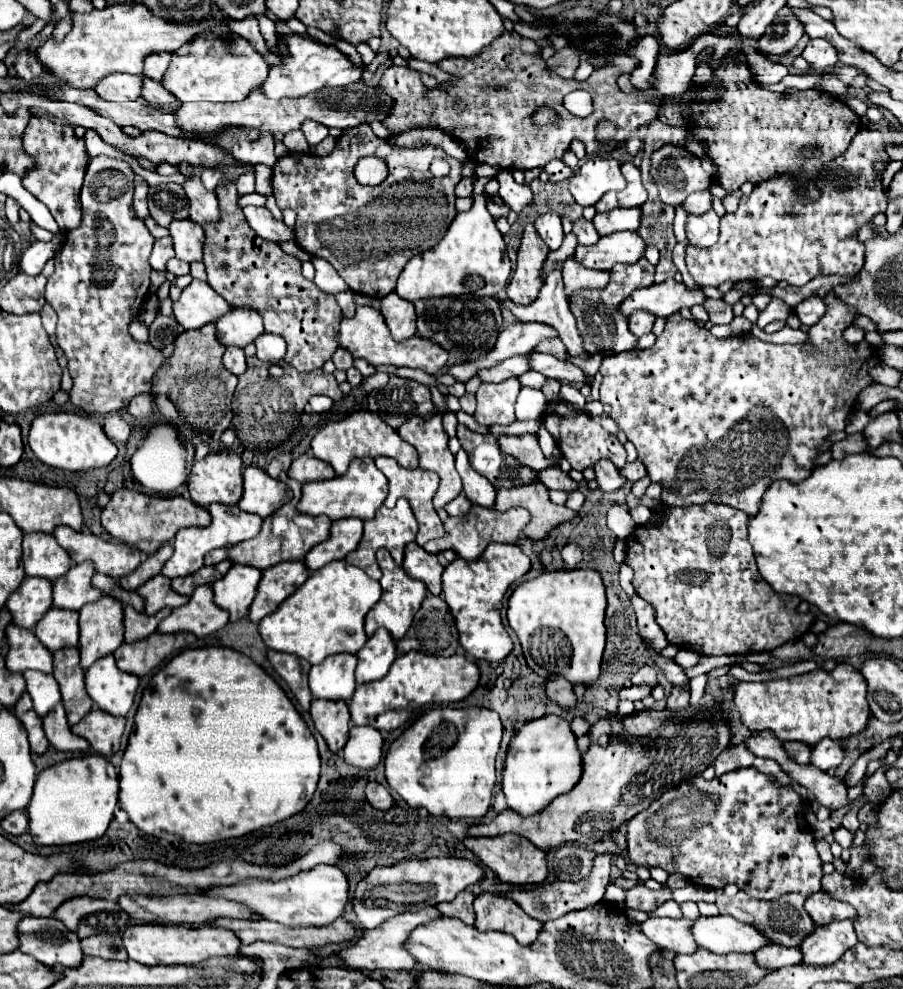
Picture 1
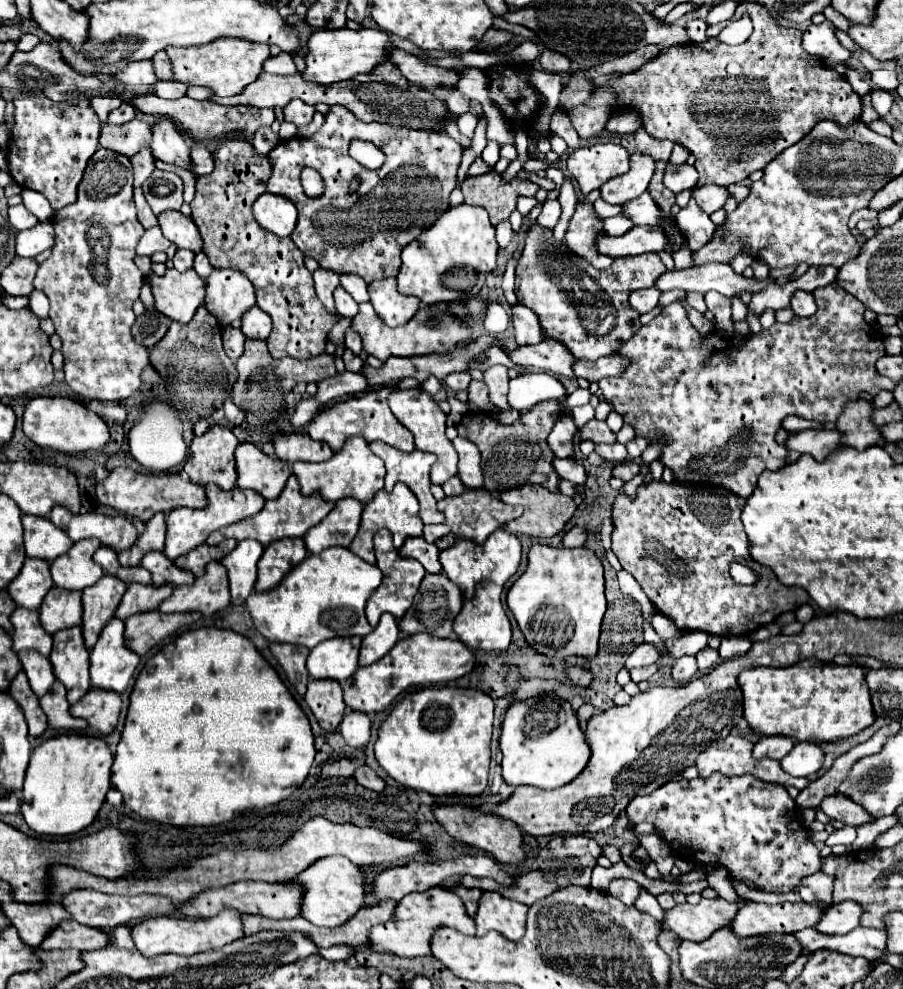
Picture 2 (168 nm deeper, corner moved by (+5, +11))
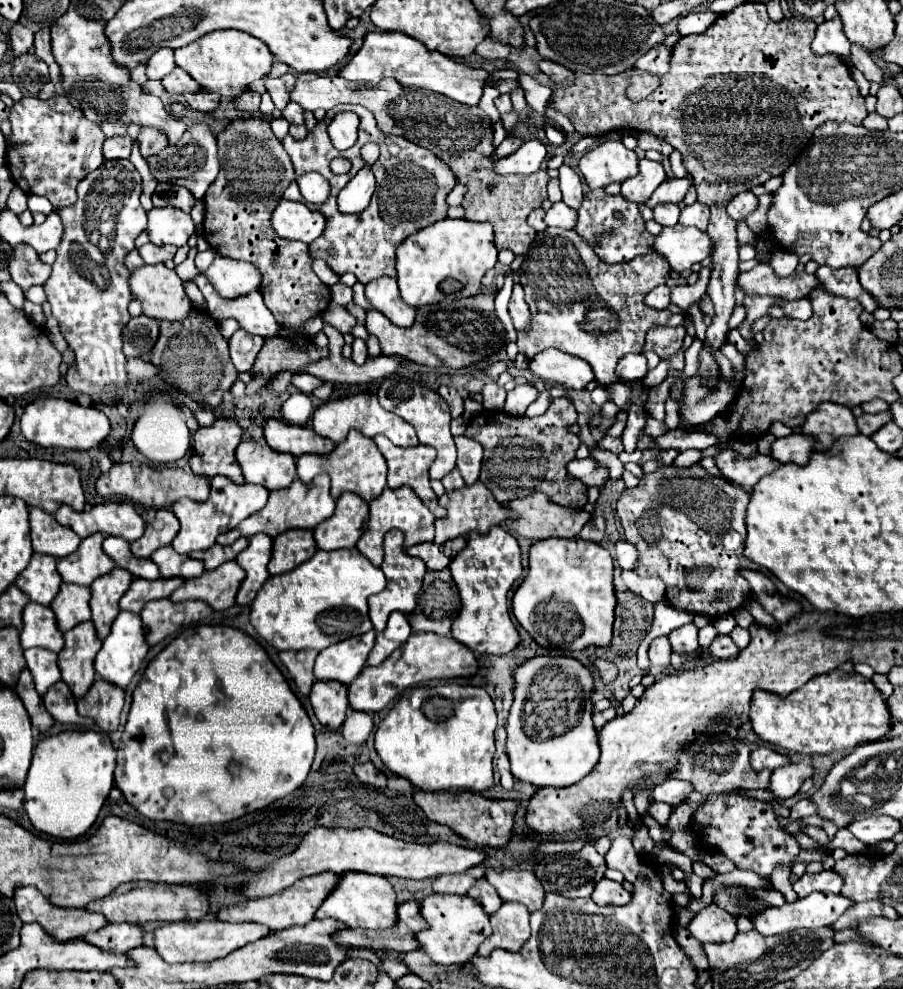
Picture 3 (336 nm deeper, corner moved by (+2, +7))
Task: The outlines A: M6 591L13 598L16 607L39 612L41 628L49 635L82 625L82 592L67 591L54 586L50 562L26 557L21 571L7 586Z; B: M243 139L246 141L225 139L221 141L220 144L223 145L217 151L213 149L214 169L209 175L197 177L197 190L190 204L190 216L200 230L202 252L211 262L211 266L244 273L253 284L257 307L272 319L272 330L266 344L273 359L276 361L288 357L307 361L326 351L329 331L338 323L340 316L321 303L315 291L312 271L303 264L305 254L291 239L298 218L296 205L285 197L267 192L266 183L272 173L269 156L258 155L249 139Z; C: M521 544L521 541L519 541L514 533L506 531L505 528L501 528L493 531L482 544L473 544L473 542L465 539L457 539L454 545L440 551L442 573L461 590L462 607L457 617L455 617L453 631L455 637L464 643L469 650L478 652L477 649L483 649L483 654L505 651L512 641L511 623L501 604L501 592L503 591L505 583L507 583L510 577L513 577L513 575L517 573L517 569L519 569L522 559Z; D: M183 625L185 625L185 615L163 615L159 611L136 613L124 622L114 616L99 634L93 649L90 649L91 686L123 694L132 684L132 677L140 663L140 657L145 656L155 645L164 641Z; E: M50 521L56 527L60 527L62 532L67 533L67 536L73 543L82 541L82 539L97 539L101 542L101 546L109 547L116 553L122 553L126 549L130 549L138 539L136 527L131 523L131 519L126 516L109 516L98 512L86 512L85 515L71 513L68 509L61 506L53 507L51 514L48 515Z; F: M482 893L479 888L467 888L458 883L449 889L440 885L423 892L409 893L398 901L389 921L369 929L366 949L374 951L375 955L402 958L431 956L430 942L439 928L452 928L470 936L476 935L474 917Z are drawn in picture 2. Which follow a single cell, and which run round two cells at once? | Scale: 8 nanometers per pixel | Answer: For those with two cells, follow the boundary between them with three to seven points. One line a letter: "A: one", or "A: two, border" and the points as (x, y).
A: two, border (54, 586), (44, 595), (38, 610)
B: two, border (266, 192), (263, 192), (252, 203), (252, 217), (266, 230), (279, 236), (290, 236)
C: one
D: two, border (124, 622), (123, 643), (140, 656)
E: one
F: two, border (448, 889), (460, 899), (465, 912), (473, 918)

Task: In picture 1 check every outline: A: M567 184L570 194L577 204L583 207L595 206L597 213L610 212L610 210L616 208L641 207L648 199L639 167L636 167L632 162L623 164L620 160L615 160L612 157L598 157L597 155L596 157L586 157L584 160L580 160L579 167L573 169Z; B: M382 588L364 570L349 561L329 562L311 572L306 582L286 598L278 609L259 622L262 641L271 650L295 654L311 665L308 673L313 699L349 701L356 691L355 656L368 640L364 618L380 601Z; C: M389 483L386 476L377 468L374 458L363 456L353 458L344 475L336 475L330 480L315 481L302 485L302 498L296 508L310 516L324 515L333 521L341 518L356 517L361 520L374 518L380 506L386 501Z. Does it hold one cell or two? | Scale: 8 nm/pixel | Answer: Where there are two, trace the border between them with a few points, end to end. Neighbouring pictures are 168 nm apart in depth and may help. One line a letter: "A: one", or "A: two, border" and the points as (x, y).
A: two, border (622, 163), (620, 168), (626, 180), (626, 185), (621, 190), (608, 191), (595, 205)
B: two, border (354, 654), (349, 652), (330, 654), (320, 663), (311, 665)
C: one

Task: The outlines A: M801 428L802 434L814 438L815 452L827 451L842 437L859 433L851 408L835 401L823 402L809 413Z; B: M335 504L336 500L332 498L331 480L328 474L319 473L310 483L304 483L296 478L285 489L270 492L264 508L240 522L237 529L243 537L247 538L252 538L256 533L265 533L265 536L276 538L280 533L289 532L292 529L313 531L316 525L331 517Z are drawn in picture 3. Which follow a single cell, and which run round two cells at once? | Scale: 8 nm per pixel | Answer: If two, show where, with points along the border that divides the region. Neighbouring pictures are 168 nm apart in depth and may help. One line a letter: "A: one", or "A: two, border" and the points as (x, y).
A: one
B: one

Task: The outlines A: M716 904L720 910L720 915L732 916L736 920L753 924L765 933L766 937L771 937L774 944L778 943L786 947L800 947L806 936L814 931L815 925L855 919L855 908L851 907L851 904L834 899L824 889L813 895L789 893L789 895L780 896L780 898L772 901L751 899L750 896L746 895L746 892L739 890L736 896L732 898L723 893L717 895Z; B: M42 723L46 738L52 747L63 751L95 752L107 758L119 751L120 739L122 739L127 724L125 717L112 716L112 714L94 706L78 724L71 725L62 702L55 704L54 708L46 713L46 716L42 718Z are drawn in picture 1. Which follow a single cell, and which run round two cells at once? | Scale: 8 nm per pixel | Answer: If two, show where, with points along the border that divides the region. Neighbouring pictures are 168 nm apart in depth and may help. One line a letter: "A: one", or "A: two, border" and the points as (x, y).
A: two, border (807, 895), (803, 902), (803, 909), (815, 924)
B: two, border (71, 725), (70, 730), (77, 735), (81, 735), (87, 741), (92, 751)

